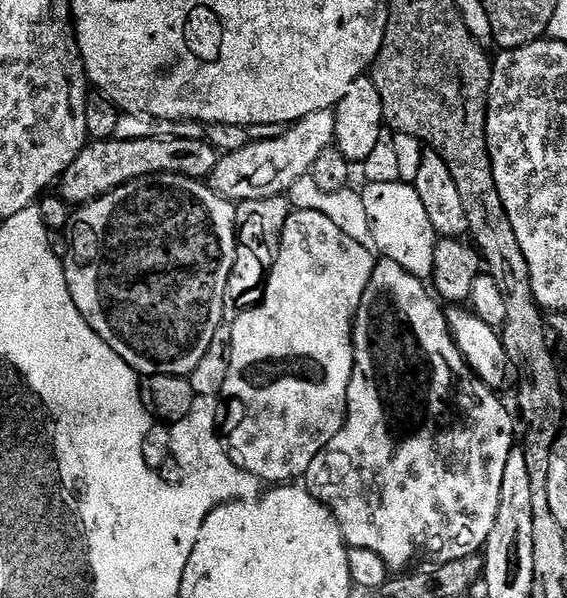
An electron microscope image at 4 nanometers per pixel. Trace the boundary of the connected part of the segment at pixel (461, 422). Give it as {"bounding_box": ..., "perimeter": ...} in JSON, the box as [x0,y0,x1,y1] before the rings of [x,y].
{"bounding_box":[303,259,515,575],"perimeter":[[[381,259],[381,260],[378,260],[378,261],[377,261],[377,262],[376,262],[376,264],[374,264],[374,267],[373,267],[373,274],[372,274],[372,275],[371,275],[371,283],[367,283],[367,291],[363,291],[363,303],[362,303],[362,304],[361,304],[361,306],[360,306],[360,307],[359,307],[359,311],[358,311],[358,312],[357,312],[357,317],[356,317],[356,318],[355,318],[355,319],[354,319],[354,320],[353,320],[353,364],[354,364],[354,366],[355,366],[355,368],[354,368],[354,370],[353,370],[353,374],[352,374],[352,375],[351,375],[351,383],[350,383],[350,384],[349,384],[349,386],[348,386],[348,387],[347,387],[347,411],[346,411],[346,412],[345,412],[345,422],[344,422],[344,423],[343,423],[343,427],[342,427],[342,428],[341,428],[341,430],[340,430],[340,431],[339,431],[339,435],[335,435],[335,439],[331,439],[331,443],[327,443],[327,447],[323,447],[323,451],[319,451],[319,455],[315,455],[315,460],[314,460],[314,461],[312,461],[312,462],[311,462],[311,467],[310,467],[310,468],[309,468],[309,470],[307,470],[307,472],[305,472],[305,476],[304,476],[304,478],[303,478],[303,485],[304,485],[304,488],[306,488],[306,489],[308,489],[308,491],[309,491],[309,493],[310,493],[310,494],[311,494],[311,496],[313,496],[313,497],[314,497],[314,498],[315,498],[315,499],[319,499],[319,503],[323,503],[323,504],[324,504],[324,505],[326,505],[326,507],[327,507],[327,508],[329,508],[329,510],[330,510],[330,511],[332,511],[332,512],[333,512],[333,517],[334,517],[334,518],[335,518],[335,519],[336,519],[336,520],[337,520],[337,522],[338,522],[338,523],[339,523],[339,527],[340,527],[340,528],[341,528],[341,533],[342,533],[342,535],[343,535],[343,536],[344,536],[344,537],[345,537],[345,543],[346,543],[346,546],[349,546],[349,547],[363,547],[363,551],[375,551],[375,555],[379,555],[379,559],[383,559],[383,563],[384,563],[384,564],[385,564],[385,566],[386,566],[386,567],[388,567],[388,568],[389,568],[389,569],[390,569],[390,571],[392,571],[392,572],[393,572],[393,573],[394,573],[394,574],[397,574],[397,575],[401,575],[401,574],[404,574],[404,573],[405,573],[405,572],[406,572],[406,571],[409,571],[409,570],[412,570],[412,569],[413,569],[413,568],[414,568],[414,566],[416,566],[416,565],[413,565],[413,564],[415,564],[415,563],[416,563],[416,561],[417,561],[417,557],[421,557],[421,556],[425,556],[425,557],[429,557],[429,556],[433,556],[433,557],[437,557],[437,558],[433,558],[433,559],[436,559],[436,560],[437,560],[437,561],[438,561],[438,562],[443,562],[443,561],[454,561],[454,560],[455,560],[455,559],[463,559],[463,558],[464,558],[464,557],[469,557],[469,556],[470,556],[470,555],[471,555],[471,554],[472,554],[472,553],[481,553],[481,552],[482,552],[482,550],[484,550],[484,547],[485,547],[485,544],[486,544],[486,543],[487,543],[487,535],[491,535],[491,527],[495,527],[495,515],[499,515],[499,490],[500,490],[500,489],[501,489],[501,488],[503,488],[503,470],[504,470],[504,469],[506,469],[506,468],[507,468],[507,455],[511,455],[511,451],[512,451],[512,450],[513,450],[513,449],[514,449],[514,447],[515,447],[515,441],[513,441],[513,417],[514,417],[514,414],[513,414],[513,413],[512,413],[512,412],[511,412],[511,409],[510,409],[510,413],[511,413],[511,414],[509,414],[509,409],[508,409],[508,407],[507,407],[507,406],[505,406],[505,405],[504,405],[504,403],[503,403],[503,402],[501,402],[501,401],[500,401],[500,399],[499,399],[499,398],[497,398],[497,397],[500,397],[500,396],[498,396],[498,394],[497,394],[497,393],[496,393],[496,392],[494,392],[494,390],[492,390],[492,389],[489,389],[489,388],[488,388],[488,387],[487,387],[487,383],[483,383],[483,382],[482,382],[482,381],[480,381],[480,379],[479,379],[479,378],[478,378],[478,377],[476,377],[476,375],[475,375],[475,374],[474,374],[474,373],[473,373],[473,368],[471,368],[471,366],[470,366],[470,365],[469,365],[469,364],[467,364],[467,362],[466,362],[466,361],[465,361],[465,360],[464,360],[464,359],[463,359],[463,355],[462,355],[462,354],[461,354],[461,352],[460,352],[460,351],[459,351],[459,347],[458,347],[458,346],[457,346],[457,345],[456,345],[456,344],[455,344],[455,342],[454,342],[454,341],[453,341],[453,333],[452,333],[452,332],[451,332],[451,330],[449,330],[449,323],[448,323],[448,320],[447,320],[447,313],[446,313],[446,310],[445,310],[445,309],[444,309],[444,308],[443,308],[443,309],[442,309],[442,310],[441,310],[441,309],[440,309],[440,307],[441,307],[441,308],[442,308],[442,306],[441,306],[441,305],[440,305],[440,304],[439,304],[439,301],[438,301],[438,298],[437,298],[437,297],[436,297],[436,296],[434,296],[434,294],[433,294],[433,293],[432,293],[432,292],[430,292],[430,290],[429,290],[429,289],[428,289],[428,288],[427,288],[427,285],[426,285],[426,282],[423,282],[423,281],[420,281],[420,279],[419,279],[419,278],[417,278],[417,277],[416,277],[416,276],[415,276],[415,275],[411,275],[411,274],[410,274],[410,273],[408,273],[408,272],[407,272],[407,271],[403,271],[403,267],[399,267],[399,263],[395,263],[395,262],[394,262],[394,261],[386,261],[386,260],[384,260],[384,259]]]}

